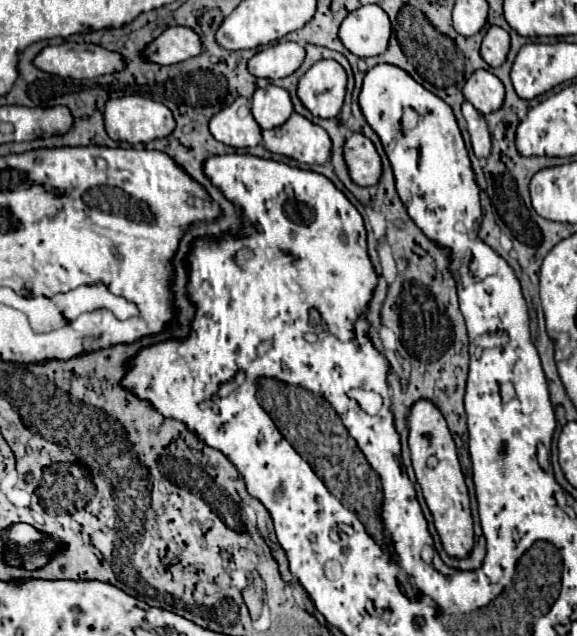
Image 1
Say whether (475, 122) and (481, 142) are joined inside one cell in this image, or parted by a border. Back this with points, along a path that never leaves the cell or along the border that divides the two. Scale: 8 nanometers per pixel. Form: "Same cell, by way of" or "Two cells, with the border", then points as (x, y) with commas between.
Same cell, by way of (473, 133)

